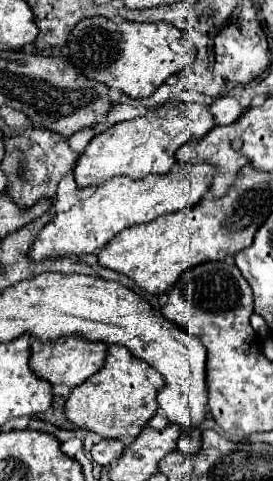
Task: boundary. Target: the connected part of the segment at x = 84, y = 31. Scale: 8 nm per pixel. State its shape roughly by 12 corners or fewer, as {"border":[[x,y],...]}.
{"border":[[81,20],[67,38],[89,80],[149,98],[195,58],[167,22]]}

